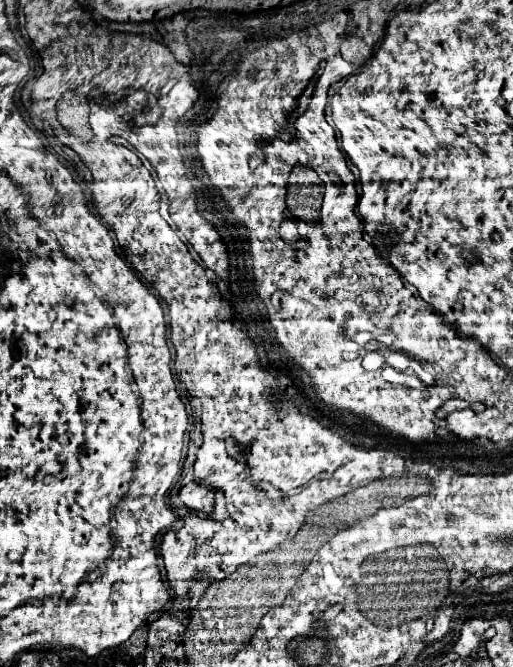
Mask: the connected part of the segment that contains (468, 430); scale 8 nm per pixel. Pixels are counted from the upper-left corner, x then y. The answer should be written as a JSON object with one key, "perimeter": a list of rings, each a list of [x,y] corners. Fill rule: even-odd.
{"perimeter":[[[466,410],[459,413],[452,412],[449,417],[440,420],[442,420],[442,424],[447,423],[448,429],[454,432],[459,438],[473,440],[478,438],[478,434],[476,434],[476,428],[478,428],[478,418],[476,416],[478,414],[474,413],[474,411],[466,412]]]}

